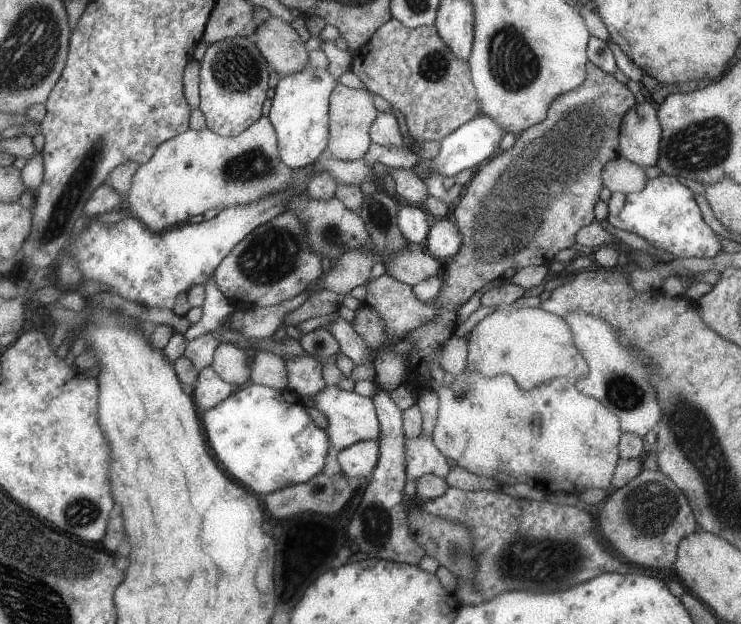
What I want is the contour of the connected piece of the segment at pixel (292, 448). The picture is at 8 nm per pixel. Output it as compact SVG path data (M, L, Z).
M252 384L246 388L236 389L224 401L219 402L202 414L202 424L206 429L206 438L218 460L228 466L228 474L254 490L258 496L270 494L314 478L321 472L328 454L329 434L316 426L316 422L308 416L307 407L302 398L287 388L278 390L264 385Z

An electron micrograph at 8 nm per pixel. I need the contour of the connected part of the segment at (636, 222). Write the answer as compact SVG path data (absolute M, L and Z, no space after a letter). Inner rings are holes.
M663 174L648 178L647 185L638 192L612 193L607 205L607 221L612 226L634 232L642 236L652 248L666 250L677 258L712 258L722 248L720 238L704 222L694 194L674 176Z

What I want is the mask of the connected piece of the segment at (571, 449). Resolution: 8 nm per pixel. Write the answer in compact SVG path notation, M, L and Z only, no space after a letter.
M465 369L450 386L444 386L437 380L428 380L427 384L432 386L439 398L433 443L450 462L482 478L493 478L500 487L521 482L528 485L532 485L532 482L548 484L548 480L554 478L556 482L570 482L574 490L580 486L582 490L611 490L613 474L620 460L618 442L622 434L621 421L598 399L582 394L575 383L567 378L552 378L550 382L534 386L532 390L522 390L512 376L486 378L478 372Z

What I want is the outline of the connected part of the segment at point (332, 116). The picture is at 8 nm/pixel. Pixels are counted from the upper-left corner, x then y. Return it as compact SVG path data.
M342 83L330 94L329 120L330 140L328 150L335 159L341 161L355 161L362 159L373 143L370 138L370 126L378 116L378 110L374 106L373 95L366 89L355 89Z

